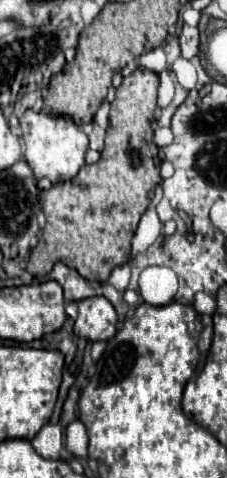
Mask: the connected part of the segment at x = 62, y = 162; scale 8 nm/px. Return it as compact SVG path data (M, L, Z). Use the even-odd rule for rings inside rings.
M26 110L20 118L20 126L24 130L24 158L34 170L34 176L48 178L50 182L66 182L72 180L78 170L84 166L84 156L88 150L88 136L76 126L72 120L62 116L46 116L34 110Z

